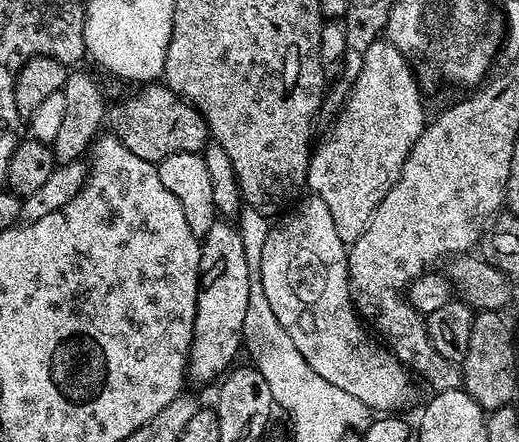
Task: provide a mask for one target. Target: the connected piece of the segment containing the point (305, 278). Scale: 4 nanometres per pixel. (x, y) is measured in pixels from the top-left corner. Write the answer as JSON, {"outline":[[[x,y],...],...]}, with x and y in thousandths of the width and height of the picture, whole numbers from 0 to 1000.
{"outline":[[[601,439],[590,446],[590,452],[574,450],[561,475],[532,500],[536,507],[528,516],[524,509],[511,527],[511,545],[499,561],[499,622],[507,629],[507,665],[514,665],[514,676],[522,681],[522,701],[530,708],[530,719],[538,719],[538,738],[545,738],[553,756],[561,756],[568,792],[576,792],[576,801],[592,810],[592,828],[599,828],[599,837],[607,837],[615,855],[630,855],[630,864],[640,864],[644,873],[653,873],[653,882],[692,900],[705,925],[719,930],[721,923],[726,937],[773,928],[765,923],[776,921],[796,896],[798,853],[740,778],[707,749],[672,663],[669,554],[657,545],[653,529],[645,529],[645,502],[638,493],[638,475],[630,475],[630,457]]]}

